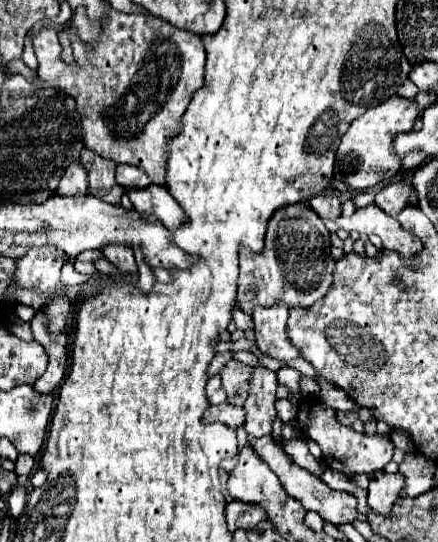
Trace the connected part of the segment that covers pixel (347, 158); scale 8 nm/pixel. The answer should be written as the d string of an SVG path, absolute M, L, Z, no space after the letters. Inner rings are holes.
M392 96L380 106L366 110L360 118L352 122L348 132L342 136L342 142L336 152L336 178L350 184L354 190L368 190L382 180L388 180L400 170L400 162L392 158L392 138L398 132L410 132L420 110L414 100Z

